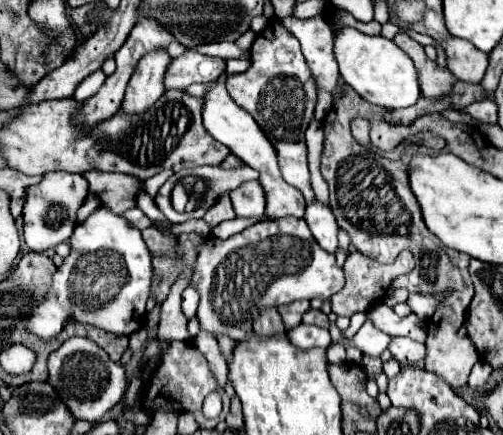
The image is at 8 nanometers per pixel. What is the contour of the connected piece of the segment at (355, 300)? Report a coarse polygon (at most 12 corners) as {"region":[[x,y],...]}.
{"region":[[349,253],[345,287],[331,297],[333,313],[366,312],[387,295],[397,275],[415,267],[399,253],[391,265]]}

